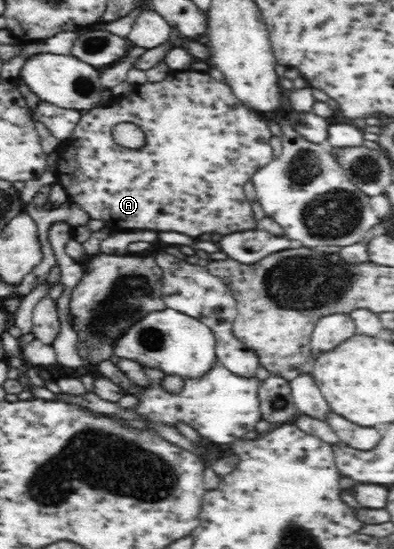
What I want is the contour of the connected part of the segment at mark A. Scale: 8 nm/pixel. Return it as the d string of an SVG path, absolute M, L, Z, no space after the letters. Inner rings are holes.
M172 70L173 74L160 82L147 82L142 85L137 85L131 91L121 98L121 102L115 102L110 107L94 108L82 113L79 124L75 127L72 137L69 142L65 142L63 153L59 154L58 166L55 169L58 183L68 192L70 201L82 206L91 216L92 219L102 220L106 226L115 233L122 231L148 230L160 234L171 234L172 232L180 232L192 236L193 238L205 234L205 232L213 233L217 237L222 237L235 232L243 232L257 228L257 222L253 215L251 202L243 193L243 186L252 180L252 176L261 167L265 167L275 158L275 152L271 147L271 138L273 134L267 125L266 119L259 114L253 114L253 110L249 110L247 106L242 105L234 97L223 80L215 80L213 76L209 76L208 72L187 70L185 72L177 72ZM121 123L136 124L147 137L147 148L142 151L129 150L119 146L112 139L113 127Z

